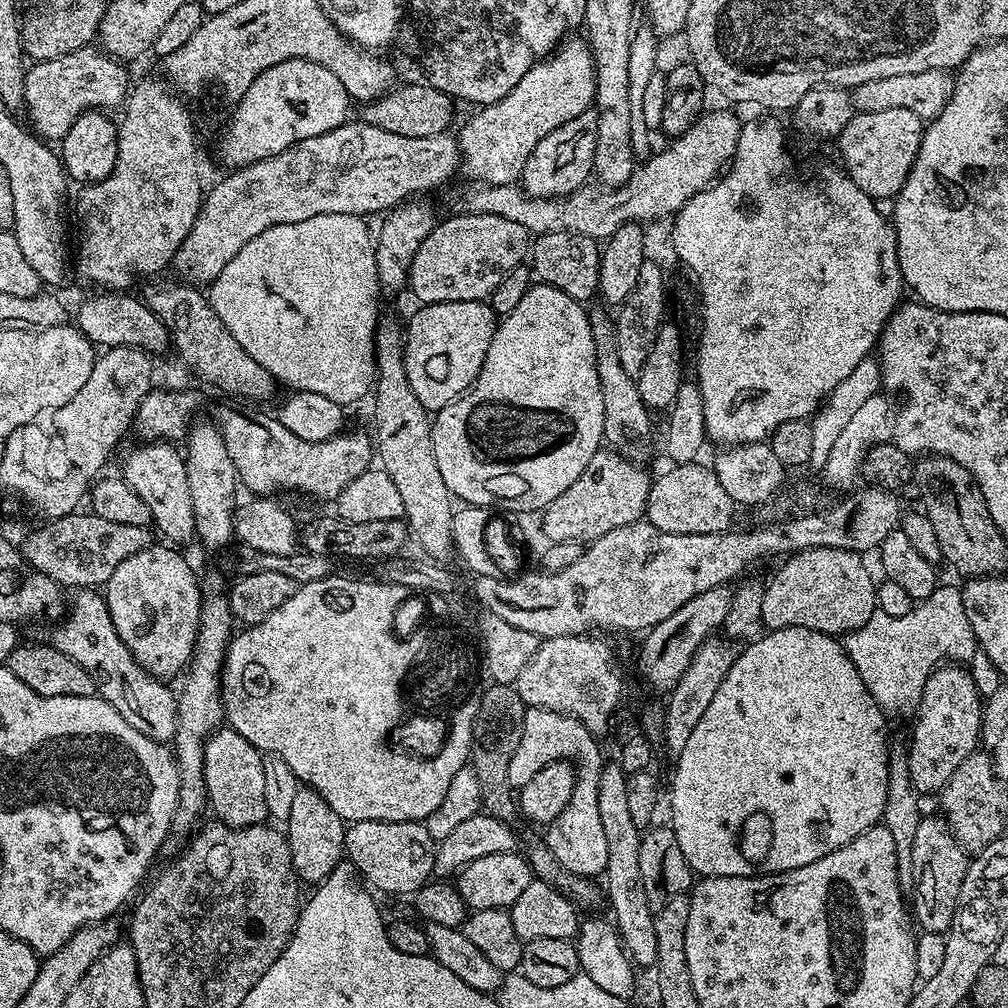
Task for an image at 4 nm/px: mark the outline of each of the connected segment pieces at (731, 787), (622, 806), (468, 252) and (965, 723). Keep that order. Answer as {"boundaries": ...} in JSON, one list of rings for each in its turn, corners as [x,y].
{"boundaries":[[[[774,628],[763,634],[765,636],[761,640],[753,639],[753,644],[737,655],[722,686],[718,686],[718,694],[714,694],[706,714],[698,718],[694,734],[690,734],[686,746],[674,760],[676,773],[672,776],[672,816],[676,819],[676,837],[692,872],[701,877],[755,876],[757,873],[785,872],[798,866],[810,866],[810,862],[826,858],[826,854],[846,846],[858,838],[858,834],[881,823],[884,814],[890,747],[890,735],[884,725],[886,714],[878,702],[874,702],[870,690],[866,690],[858,670],[854,670],[854,662],[850,662],[844,651],[843,643],[837,637],[805,628]]],[[[607,763],[598,784],[598,811],[606,839],[606,866],[602,873],[604,888],[608,891],[608,904],[612,907],[611,919],[619,932],[627,956],[637,969],[651,969],[658,958],[658,937],[654,935],[654,913],[646,898],[642,884],[641,867],[638,866],[639,846],[643,836],[631,819],[627,805],[627,773],[619,763]]],[[[465,212],[463,214],[449,215],[449,220],[444,220],[433,227],[432,233],[422,242],[422,246],[418,246],[418,254],[414,254],[414,262],[408,271],[407,287],[412,288],[414,295],[420,299],[421,305],[437,304],[438,302],[470,302],[471,300],[487,301],[493,290],[499,286],[508,274],[516,267],[525,263],[526,257],[530,252],[530,234],[522,226],[518,226],[518,222],[509,222],[506,218],[498,218],[494,214],[474,214],[473,212]]],[[[941,666],[930,674],[926,686],[922,690],[920,706],[916,710],[912,728],[912,740],[908,744],[908,765],[910,766],[910,778],[916,787],[917,793],[939,793],[946,786],[950,774],[966,762],[966,758],[972,752],[977,751],[982,740],[982,696],[976,689],[976,680],[964,668],[947,668]]]]}

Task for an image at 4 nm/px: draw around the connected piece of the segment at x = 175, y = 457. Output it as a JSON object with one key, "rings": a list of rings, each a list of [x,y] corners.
{"rings":[[[144,442],[124,460],[122,479],[131,486],[134,494],[150,506],[152,524],[160,527],[160,532],[168,542],[188,540],[196,536],[194,522],[194,502],[190,498],[190,486],[186,483],[186,466],[179,447],[168,442]]]}

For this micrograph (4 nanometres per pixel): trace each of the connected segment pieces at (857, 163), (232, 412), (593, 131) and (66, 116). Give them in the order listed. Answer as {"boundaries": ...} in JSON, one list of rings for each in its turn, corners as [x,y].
{"boundaries":[[[[878,110],[877,112],[856,112],[850,122],[841,130],[838,137],[840,156],[844,159],[843,171],[852,179],[854,186],[862,190],[872,200],[892,200],[902,190],[910,170],[914,166],[914,158],[920,149],[924,137],[925,121],[921,120],[914,110]]],[[[220,408],[214,420],[232,455],[239,483],[260,498],[276,494],[272,492],[305,492],[316,500],[332,502],[374,464],[374,440],[369,433],[348,430],[322,442],[306,442],[286,430],[275,415],[247,416],[236,408]]],[[[592,110],[578,114],[578,118],[558,126],[554,134],[546,134],[546,138],[534,146],[534,154],[526,158],[526,166],[519,179],[524,191],[534,198],[558,198],[584,187],[593,175],[597,134],[598,122],[595,111]]],[[[96,46],[79,48],[74,54],[66,54],[62,58],[35,61],[24,73],[24,106],[26,116],[32,119],[31,127],[35,133],[48,142],[59,142],[74,126],[74,122],[83,112],[89,110],[119,109],[125,103],[130,91],[128,72],[121,61],[111,57],[107,52]]]]}

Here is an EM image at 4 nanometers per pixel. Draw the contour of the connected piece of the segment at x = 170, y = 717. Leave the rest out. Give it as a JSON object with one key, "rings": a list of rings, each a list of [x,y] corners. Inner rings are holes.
{"rings":[[[80,590],[75,593],[75,596],[76,601],[73,604],[71,601],[66,615],[53,627],[57,628],[53,630],[52,637],[50,637],[52,647],[62,650],[62,654],[66,654],[66,658],[74,658],[74,662],[78,662],[78,666],[82,666],[86,670],[86,674],[90,674],[90,678],[94,678],[94,686],[99,696],[106,702],[110,702],[110,706],[114,706],[114,710],[118,710],[118,714],[122,714],[122,718],[126,718],[126,722],[130,722],[130,726],[134,726],[134,730],[146,734],[146,738],[154,738],[161,742],[171,741],[176,735],[177,693],[171,692],[164,685],[167,683],[163,679],[148,673],[136,661],[134,654],[130,654],[126,642],[122,642],[122,638],[118,638],[118,630],[114,630],[108,601],[99,591]]]}

